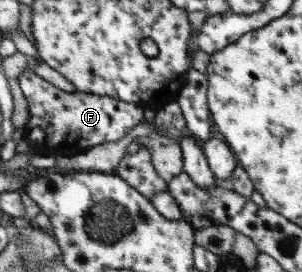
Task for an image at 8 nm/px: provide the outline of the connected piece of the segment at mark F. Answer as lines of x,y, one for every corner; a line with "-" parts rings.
25,69
16,85
22,88
29,105
24,139
31,144
29,150
33,149
40,156
75,155
103,143
117,142
144,122
144,110
135,104
93,93
66,92
33,70

